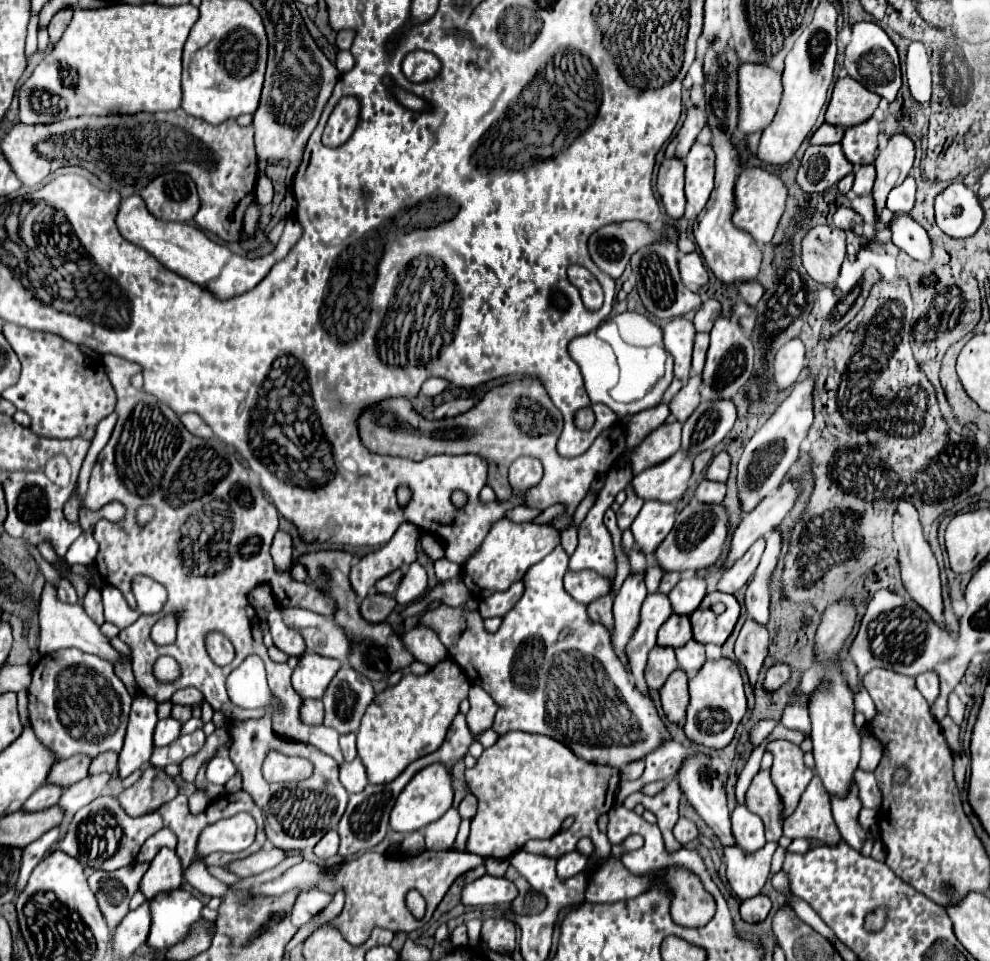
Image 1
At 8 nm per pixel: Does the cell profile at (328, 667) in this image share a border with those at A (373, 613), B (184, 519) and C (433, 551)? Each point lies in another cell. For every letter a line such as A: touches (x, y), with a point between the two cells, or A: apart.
A: apart
B: touches (294, 687)
C: apart

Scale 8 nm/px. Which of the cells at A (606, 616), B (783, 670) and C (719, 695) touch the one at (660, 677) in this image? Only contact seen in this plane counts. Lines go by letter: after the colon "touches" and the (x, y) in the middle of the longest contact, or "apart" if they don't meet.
A: apart
B: apart
C: apart

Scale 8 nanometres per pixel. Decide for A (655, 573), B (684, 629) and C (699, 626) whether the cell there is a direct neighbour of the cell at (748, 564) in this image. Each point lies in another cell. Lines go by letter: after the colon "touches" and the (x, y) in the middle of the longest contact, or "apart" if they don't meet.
A: apart
B: apart
C: touches (724, 591)

